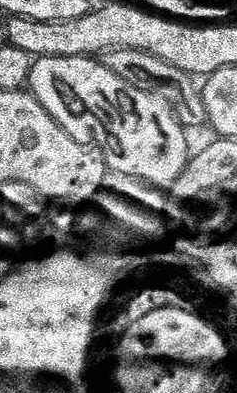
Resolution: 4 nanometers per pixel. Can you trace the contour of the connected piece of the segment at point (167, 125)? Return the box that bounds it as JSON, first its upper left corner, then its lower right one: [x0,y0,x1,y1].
[28,57,192,189]

